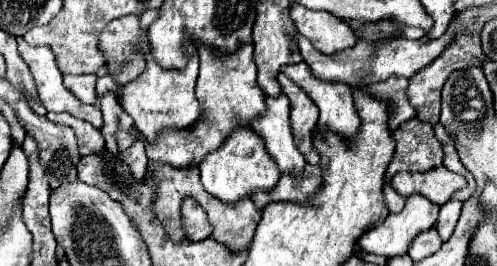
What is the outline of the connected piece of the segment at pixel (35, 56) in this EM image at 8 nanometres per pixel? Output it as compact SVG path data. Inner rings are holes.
M24 38L18 40L18 52L30 66L30 72L38 86L38 96L46 110L68 112L80 120L90 122L94 128L102 128L102 112L98 106L80 104L70 90L62 84L62 72L56 66L56 58L48 46L30 46Z

